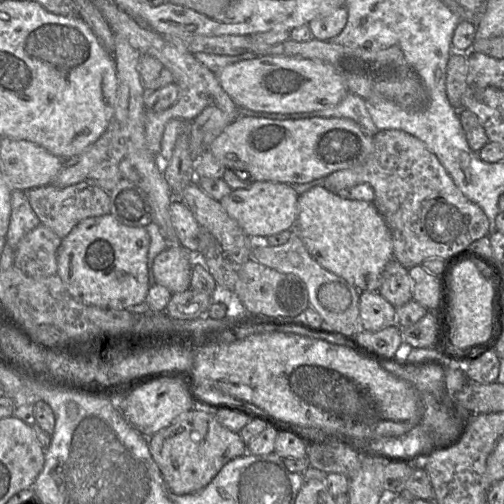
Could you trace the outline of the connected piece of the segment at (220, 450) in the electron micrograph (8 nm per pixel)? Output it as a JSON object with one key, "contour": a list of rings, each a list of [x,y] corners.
{"contour":[[[194,407],[148,438],[149,450],[170,490],[177,495],[206,487],[230,460],[246,454],[239,433],[221,425],[213,412]]]}

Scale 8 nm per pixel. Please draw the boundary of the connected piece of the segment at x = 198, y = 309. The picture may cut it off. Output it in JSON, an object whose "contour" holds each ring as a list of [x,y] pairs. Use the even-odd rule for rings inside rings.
{"contour":[[[189,288],[174,293],[165,312],[174,319],[193,320],[205,316],[212,302],[212,295]]]}

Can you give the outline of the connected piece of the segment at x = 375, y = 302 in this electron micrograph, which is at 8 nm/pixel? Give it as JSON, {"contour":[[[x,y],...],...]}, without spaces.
{"contour":[[[360,291],[360,329],[377,332],[396,324],[396,308],[377,291]]]}

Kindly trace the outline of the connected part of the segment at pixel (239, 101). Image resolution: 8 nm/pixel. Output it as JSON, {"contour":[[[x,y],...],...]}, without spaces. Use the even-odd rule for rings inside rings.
{"contour":[[[259,55],[227,65],[216,76],[239,108],[255,112],[298,114],[319,111],[337,105],[348,93],[343,78],[331,65],[304,58]]]}

